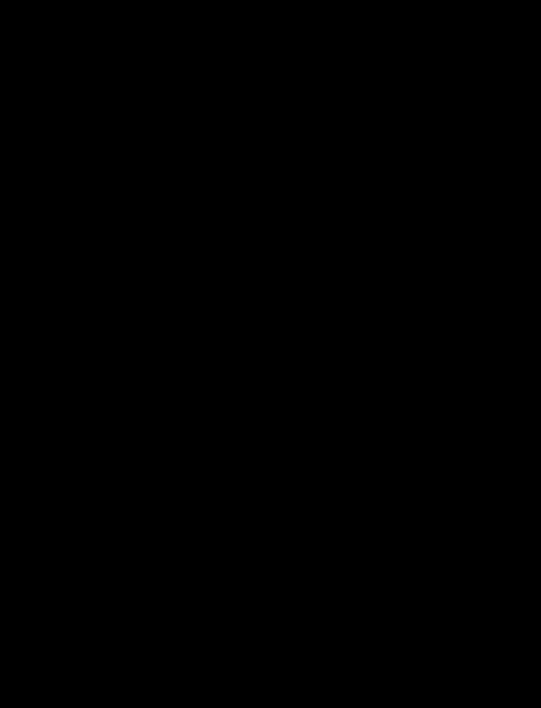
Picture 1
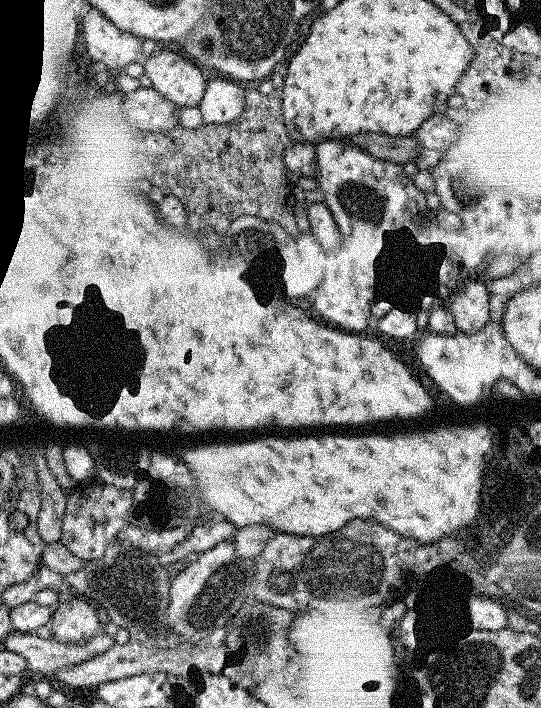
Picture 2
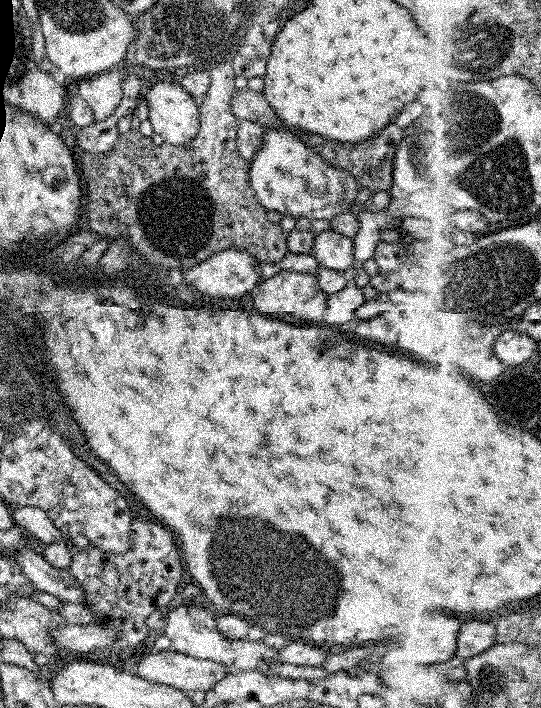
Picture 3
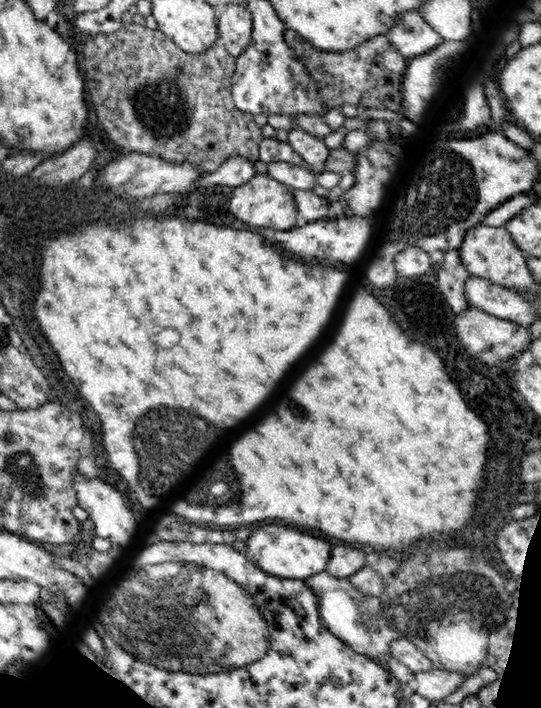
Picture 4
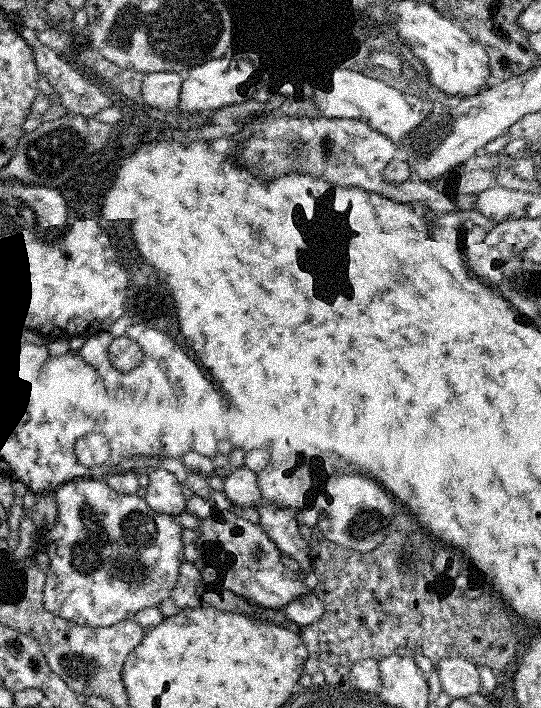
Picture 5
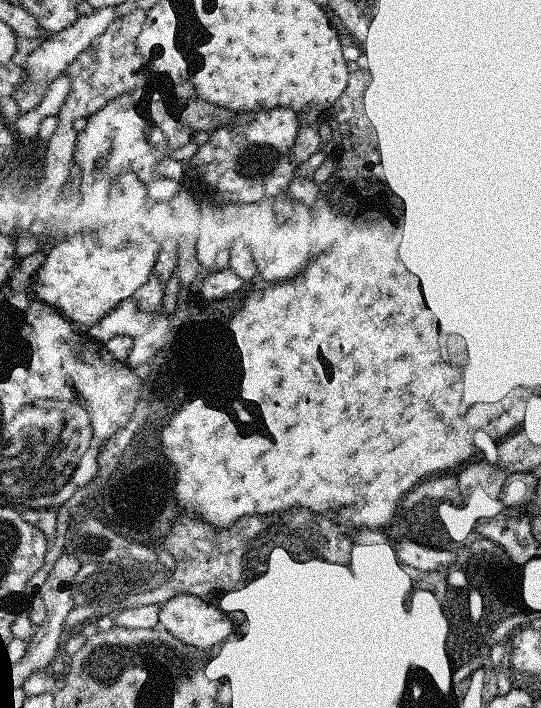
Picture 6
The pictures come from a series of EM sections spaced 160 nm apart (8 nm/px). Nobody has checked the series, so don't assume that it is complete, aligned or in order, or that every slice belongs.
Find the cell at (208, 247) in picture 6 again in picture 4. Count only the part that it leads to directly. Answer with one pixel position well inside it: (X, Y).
(313, 152)

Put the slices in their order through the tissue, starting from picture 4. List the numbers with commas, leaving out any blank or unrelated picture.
4, 3, 5, 2, 6

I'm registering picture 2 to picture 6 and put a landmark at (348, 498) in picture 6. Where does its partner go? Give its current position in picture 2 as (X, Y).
(281, 502)

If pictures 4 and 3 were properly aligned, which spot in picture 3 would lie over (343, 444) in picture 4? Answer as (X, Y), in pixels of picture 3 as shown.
(460, 533)

